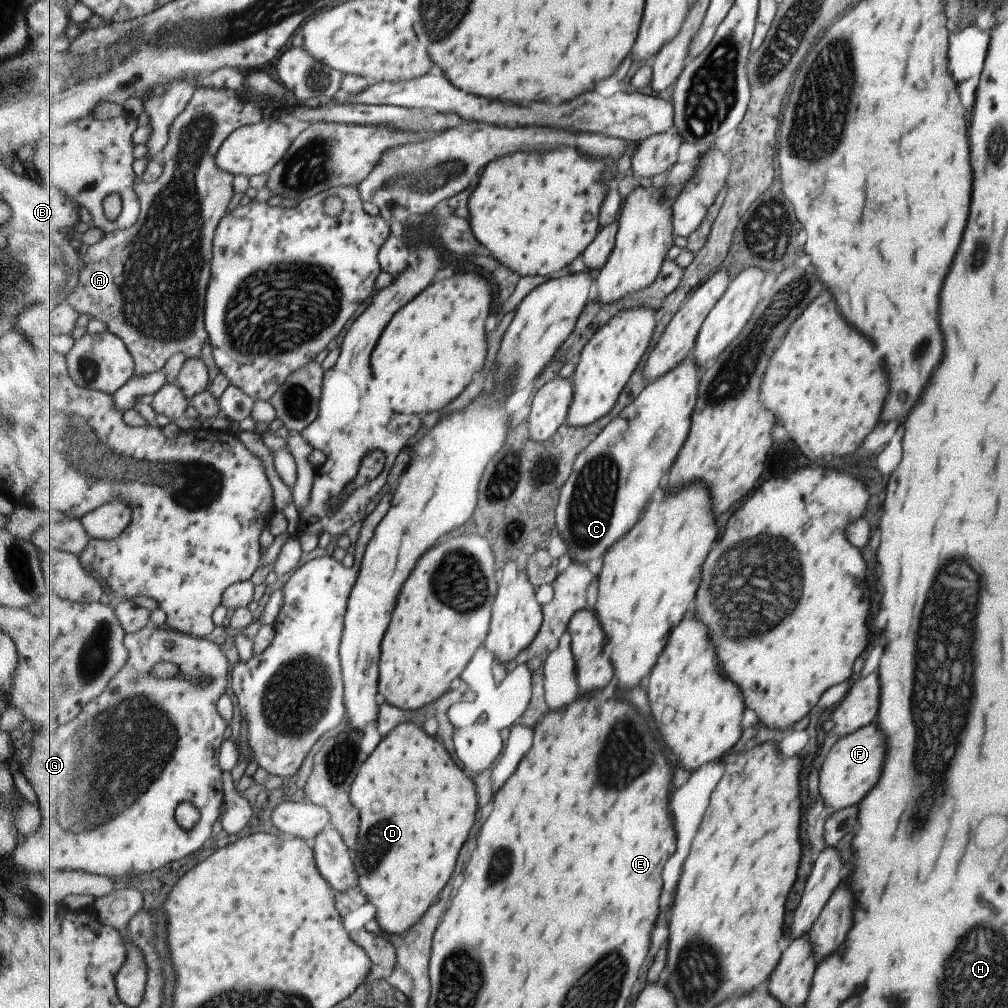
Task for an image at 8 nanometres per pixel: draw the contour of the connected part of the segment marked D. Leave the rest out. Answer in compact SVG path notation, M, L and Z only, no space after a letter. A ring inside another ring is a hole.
M406 722L394 728L368 756L352 786L351 800L363 818L359 850L355 850L356 856L361 858L361 866L357 865L359 886L356 895L360 901L375 906L378 921L386 933L405 934L422 920L439 900L445 886L450 884L461 848L477 822L475 816L480 804L475 784L455 764L442 742L429 736L420 724ZM359 868L365 868L367 874L359 874Z

